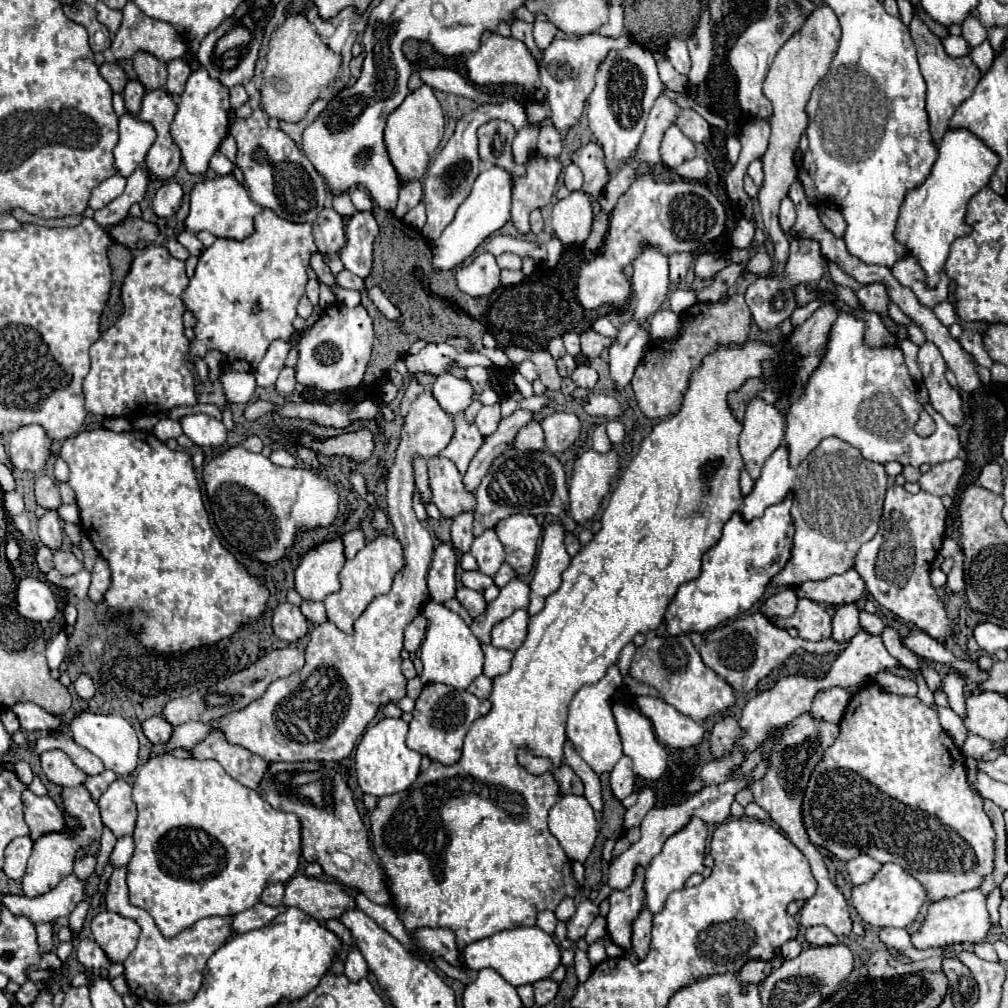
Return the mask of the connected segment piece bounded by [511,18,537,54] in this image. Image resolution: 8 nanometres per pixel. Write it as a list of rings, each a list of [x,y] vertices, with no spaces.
[[[513,20],[511,22],[511,34],[519,40],[523,40],[527,44],[527,48],[535,54],[535,42],[533,42],[533,24],[531,22],[523,22],[523,20]]]

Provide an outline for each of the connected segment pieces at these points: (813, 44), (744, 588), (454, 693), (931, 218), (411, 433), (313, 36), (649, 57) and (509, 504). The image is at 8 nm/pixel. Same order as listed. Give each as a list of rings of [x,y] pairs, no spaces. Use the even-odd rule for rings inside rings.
[[[825,4],[817,6],[817,10],[807,18],[807,22],[801,26],[801,30],[795,32],[779,48],[779,52],[769,68],[769,74],[765,78],[765,84],[763,84],[763,92],[773,104],[773,116],[771,116],[769,150],[761,158],[765,180],[763,180],[763,186],[759,188],[759,206],[761,206],[763,224],[765,224],[765,234],[769,236],[769,240],[775,246],[773,260],[777,264],[785,264],[785,260],[789,256],[789,240],[779,226],[777,212],[779,212],[781,200],[787,196],[791,182],[797,178],[797,168],[795,168],[793,156],[795,156],[795,150],[799,148],[801,134],[805,132],[805,128],[809,124],[805,106],[809,102],[813,86],[827,74],[829,64],[837,52],[839,40],[841,40],[841,26],[839,26],[835,12]]]
[[[793,494],[765,510],[761,518],[745,522],[739,512],[735,512],[723,526],[723,536],[719,542],[709,548],[703,556],[701,576],[679,586],[675,600],[665,612],[667,634],[677,636],[683,632],[709,632],[721,622],[737,618],[747,612],[765,592],[769,580],[785,568],[793,548],[795,524],[789,514]]]
[[[429,684],[417,698],[413,720],[409,724],[407,746],[441,764],[455,764],[461,758],[461,746],[465,734],[469,732],[469,726],[473,724],[473,720],[485,716],[489,710],[489,700],[479,700],[467,690],[455,690],[447,684]]]
[[[949,128],[939,142],[939,158],[935,160],[931,174],[921,186],[907,192],[897,220],[895,238],[909,248],[913,258],[919,260],[927,272],[927,286],[935,286],[939,282],[951,242],[969,234],[969,224],[965,224],[967,204],[981,188],[989,184],[999,162],[1001,158],[997,152],[993,152],[973,132],[967,128]]]
[[[431,390],[421,394],[411,404],[411,410],[405,416],[405,424],[401,428],[401,442],[397,448],[397,456],[395,456],[395,462],[393,462],[389,476],[387,476],[387,516],[393,522],[397,538],[403,544],[405,568],[395,576],[391,592],[377,596],[367,606],[367,610],[355,622],[355,632],[345,634],[333,622],[317,624],[313,628],[313,632],[309,634],[309,644],[305,650],[305,666],[299,672],[295,672],[291,678],[275,680],[259,700],[255,700],[253,704],[249,704],[247,708],[243,708],[239,712],[231,712],[229,716],[225,716],[221,720],[215,720],[211,724],[187,722],[187,724],[177,726],[173,732],[173,738],[167,744],[153,746],[153,756],[163,754],[165,750],[173,750],[173,748],[193,748],[199,740],[205,738],[209,728],[219,728],[225,732],[225,736],[231,744],[239,744],[239,746],[263,756],[269,762],[301,762],[301,760],[339,762],[353,752],[357,738],[361,738],[367,724],[375,718],[375,714],[381,710],[381,706],[385,706],[389,702],[397,704],[405,696],[407,680],[401,674],[403,636],[405,636],[405,628],[409,626],[413,616],[417,616],[421,612],[423,604],[429,602],[427,570],[429,570],[431,556],[433,556],[433,540],[413,512],[413,492],[415,492],[413,452],[417,452],[417,456],[425,456],[425,458],[439,454],[449,444],[453,430],[455,430],[453,416],[439,408],[437,400],[431,396]]]
[[[303,12],[287,16],[287,20],[271,34],[267,66],[263,72],[261,106],[277,120],[299,122],[305,118],[311,104],[319,98],[321,90],[329,86],[341,68],[341,54],[333,52],[321,36],[315,32],[313,24]]]
[[[633,44],[625,50],[611,50],[595,76],[595,88],[589,96],[589,128],[605,152],[605,166],[611,176],[623,170],[633,156],[645,130],[647,114],[661,92],[655,58],[649,50]]]
[[[517,448],[505,450],[501,456],[493,460],[487,476],[475,490],[475,498],[477,498],[475,520],[473,520],[475,536],[481,536],[485,528],[491,528],[501,518],[505,518],[503,512],[527,512],[533,516],[553,514],[561,516],[563,522],[569,518],[567,512],[569,494],[567,494],[565,470],[561,462],[549,452],[517,452]]]

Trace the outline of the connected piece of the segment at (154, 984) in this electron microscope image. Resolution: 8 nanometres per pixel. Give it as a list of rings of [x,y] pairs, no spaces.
[[[119,866],[113,870],[107,892],[105,892],[105,908],[121,914],[125,918],[133,918],[141,926],[141,936],[139,936],[137,948],[123,962],[123,966],[125,966],[123,976],[125,976],[131,992],[139,998],[147,998],[147,1000],[155,1002],[157,1006],[183,1004],[185,1000],[193,1000],[193,996],[201,988],[203,970],[205,970],[209,956],[213,956],[213,952],[217,948],[221,948],[221,944],[225,944],[235,934],[231,928],[233,916],[201,918],[201,920],[197,920],[197,924],[181,930],[177,936],[165,938],[165,936],[161,936],[161,930],[157,928],[157,924],[153,924],[153,918],[149,916],[149,912],[129,904],[129,888],[125,884],[125,872],[127,872],[127,866]]]

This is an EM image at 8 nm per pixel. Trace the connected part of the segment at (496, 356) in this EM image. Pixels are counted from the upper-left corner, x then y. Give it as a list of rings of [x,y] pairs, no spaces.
[[[481,346],[479,350],[477,350],[479,354],[485,354],[493,364],[497,364],[497,366],[511,366],[511,362],[507,360],[507,356],[503,354],[503,350],[499,350],[499,348],[485,348],[485,346]]]

